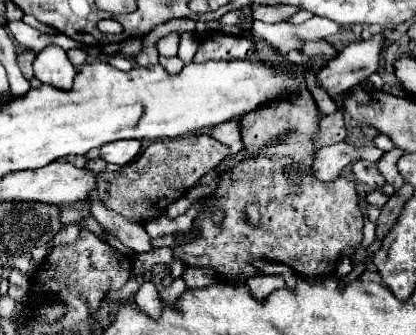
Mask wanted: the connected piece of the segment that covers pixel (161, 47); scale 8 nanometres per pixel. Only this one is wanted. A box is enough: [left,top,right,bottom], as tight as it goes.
[156,33,180,55]

